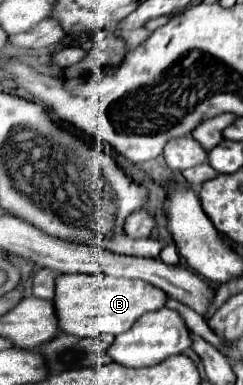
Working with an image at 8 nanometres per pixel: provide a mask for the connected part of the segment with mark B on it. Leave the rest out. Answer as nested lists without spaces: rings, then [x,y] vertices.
[[[60,274],[56,276],[56,314],[62,332],[72,332],[76,336],[99,336],[100,334],[122,334],[132,328],[132,324],[146,312],[160,310],[168,296],[144,282],[114,278],[106,274]]]

